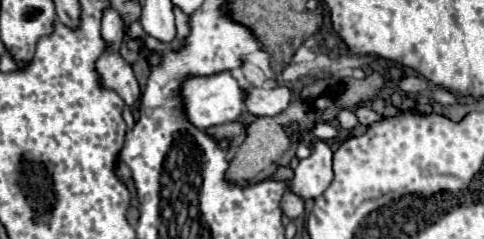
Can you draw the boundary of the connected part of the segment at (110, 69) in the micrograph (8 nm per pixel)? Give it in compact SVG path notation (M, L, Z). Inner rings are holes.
M105 51L95 61L95 71L99 75L99 81L105 89L113 89L123 101L133 107L139 99L139 83L133 75L133 69L129 63L123 61L123 57L117 51Z

